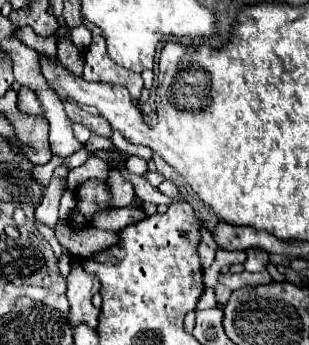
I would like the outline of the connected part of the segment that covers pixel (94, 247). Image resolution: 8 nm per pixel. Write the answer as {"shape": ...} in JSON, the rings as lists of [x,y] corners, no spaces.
{"shape":[[[57,220],[55,234],[63,248],[67,248],[73,256],[81,256],[81,258],[91,258],[91,254],[109,250],[111,246],[119,244],[119,232],[99,230],[95,226],[87,226],[87,230],[79,230],[79,234],[71,234],[71,226],[67,226],[67,220]]]}

